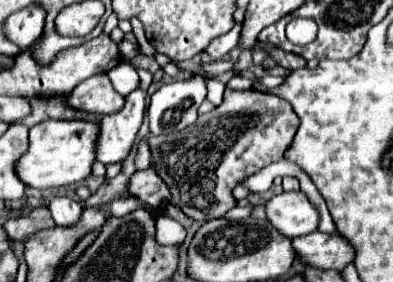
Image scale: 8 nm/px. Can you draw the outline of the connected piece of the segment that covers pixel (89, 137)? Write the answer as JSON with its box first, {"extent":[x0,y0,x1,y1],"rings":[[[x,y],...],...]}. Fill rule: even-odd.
{"extent":[16,120,100,188],"rings":[[[44,120],[30,128],[30,148],[20,158],[16,172],[26,186],[32,188],[58,188],[82,182],[92,174],[92,164],[96,162],[96,142],[100,136],[100,122],[86,122],[86,120]]]}

